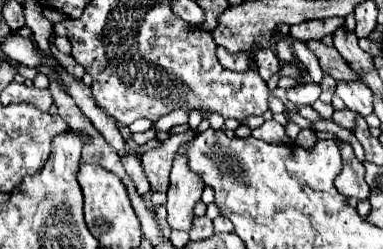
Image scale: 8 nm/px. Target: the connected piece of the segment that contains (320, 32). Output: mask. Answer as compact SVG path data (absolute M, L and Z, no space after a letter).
M330 17L330 19L310 19L298 25L290 27L290 35L300 41L308 39L324 39L326 35L332 35L336 29L344 25L342 17Z

